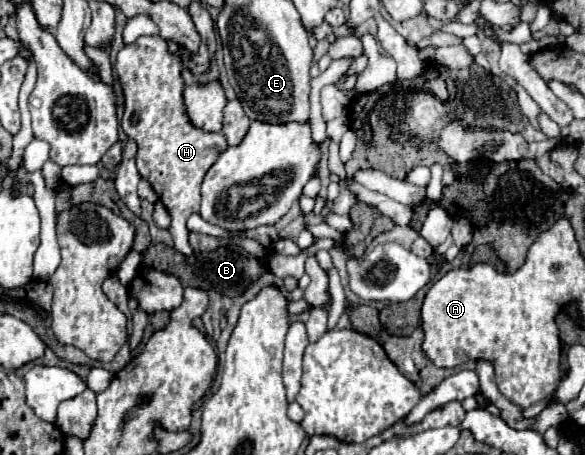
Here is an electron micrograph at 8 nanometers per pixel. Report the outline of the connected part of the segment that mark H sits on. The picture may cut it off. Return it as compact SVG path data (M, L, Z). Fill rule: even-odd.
M141 36L133 44L125 46L117 54L114 68L119 76L119 84L123 88L123 96L125 96L125 112L121 118L121 128L127 134L127 138L137 142L137 156L135 156L137 170L139 170L141 178L149 180L149 184L157 192L159 200L165 204L165 208L171 214L169 232L175 240L175 250L181 252L183 256L191 256L193 250L189 246L189 230L185 226L185 220L189 218L189 214L199 212L199 200L201 200L199 188L201 188L203 176L217 162L217 156L227 150L227 140L221 132L205 132L205 130L191 124L185 104L183 104L183 76L181 76L181 72L185 66L181 62L179 54L171 52L167 42L161 40L159 36Z

